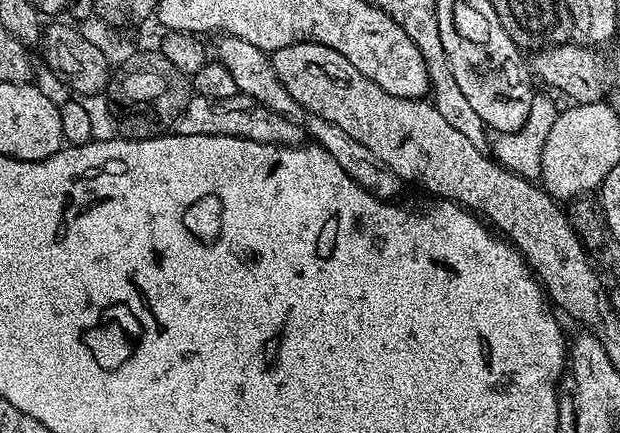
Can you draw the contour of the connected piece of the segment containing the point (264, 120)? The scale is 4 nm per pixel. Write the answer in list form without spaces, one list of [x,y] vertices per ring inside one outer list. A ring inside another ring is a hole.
[[[197,93],[191,94],[184,113],[180,113],[180,117],[174,122],[173,130],[180,135],[240,137],[248,141],[276,143],[280,147],[293,147],[301,144],[304,139],[302,124],[260,105],[252,97],[241,93],[223,99],[209,99]]]

